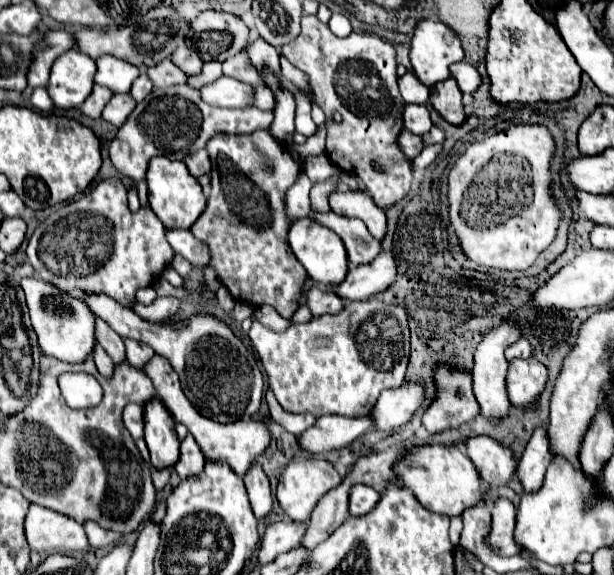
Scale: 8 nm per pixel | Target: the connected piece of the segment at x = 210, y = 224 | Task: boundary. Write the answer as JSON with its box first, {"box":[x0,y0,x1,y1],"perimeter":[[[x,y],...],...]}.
{"box":[190,130,306,318],"perimeter":[[[256,130],[248,136],[216,134],[208,140],[206,152],[212,160],[212,194],[204,214],[194,222],[190,232],[196,236],[196,240],[208,246],[208,266],[218,272],[220,282],[230,290],[234,300],[246,302],[250,306],[270,304],[278,310],[280,316],[290,318],[300,306],[300,292],[306,282],[306,270],[302,270],[302,264],[294,258],[294,254],[290,254],[290,246],[286,246],[286,230],[290,228],[290,222],[286,222],[286,214],[282,214],[282,194],[286,194],[286,190],[294,184],[298,170],[302,170],[300,162],[292,158],[286,146],[278,146],[278,142],[270,138],[268,130]]]}

